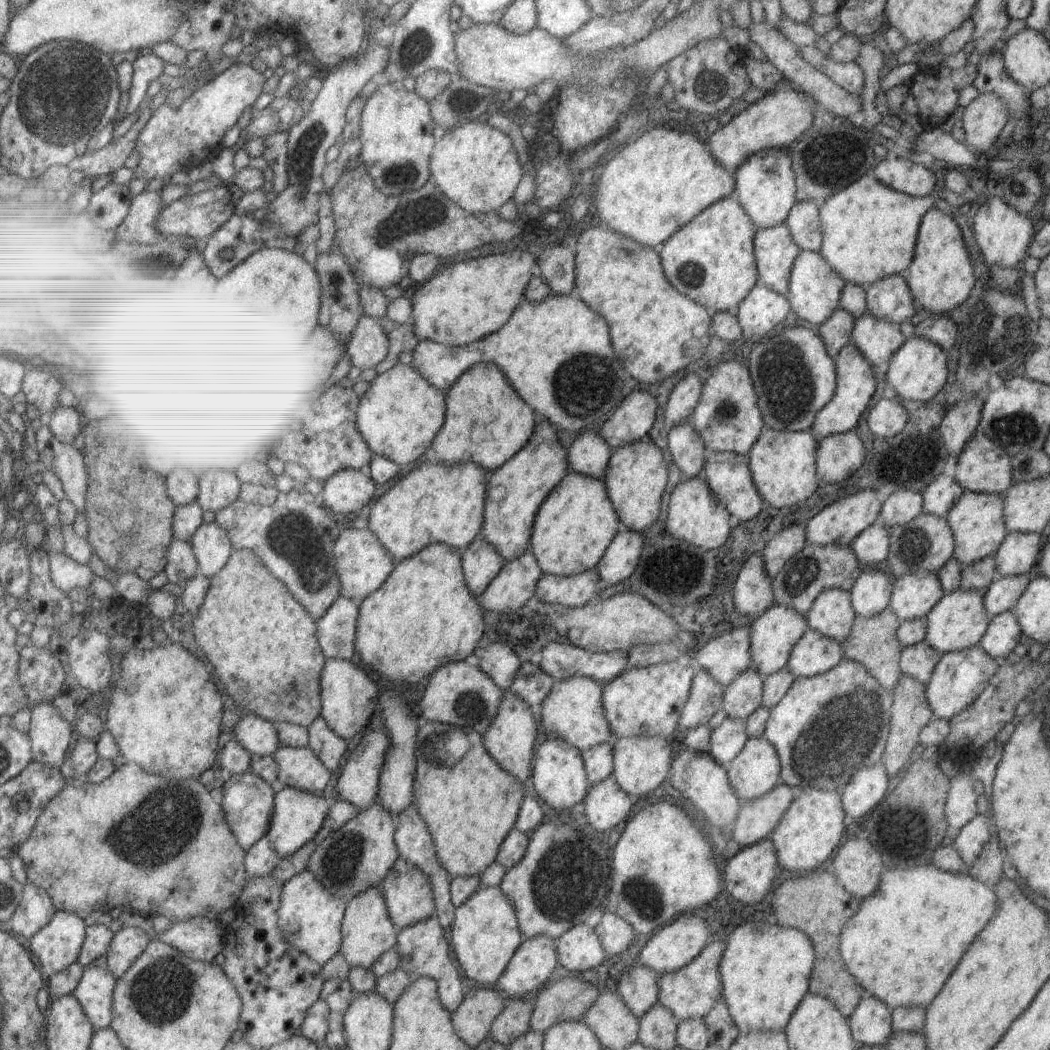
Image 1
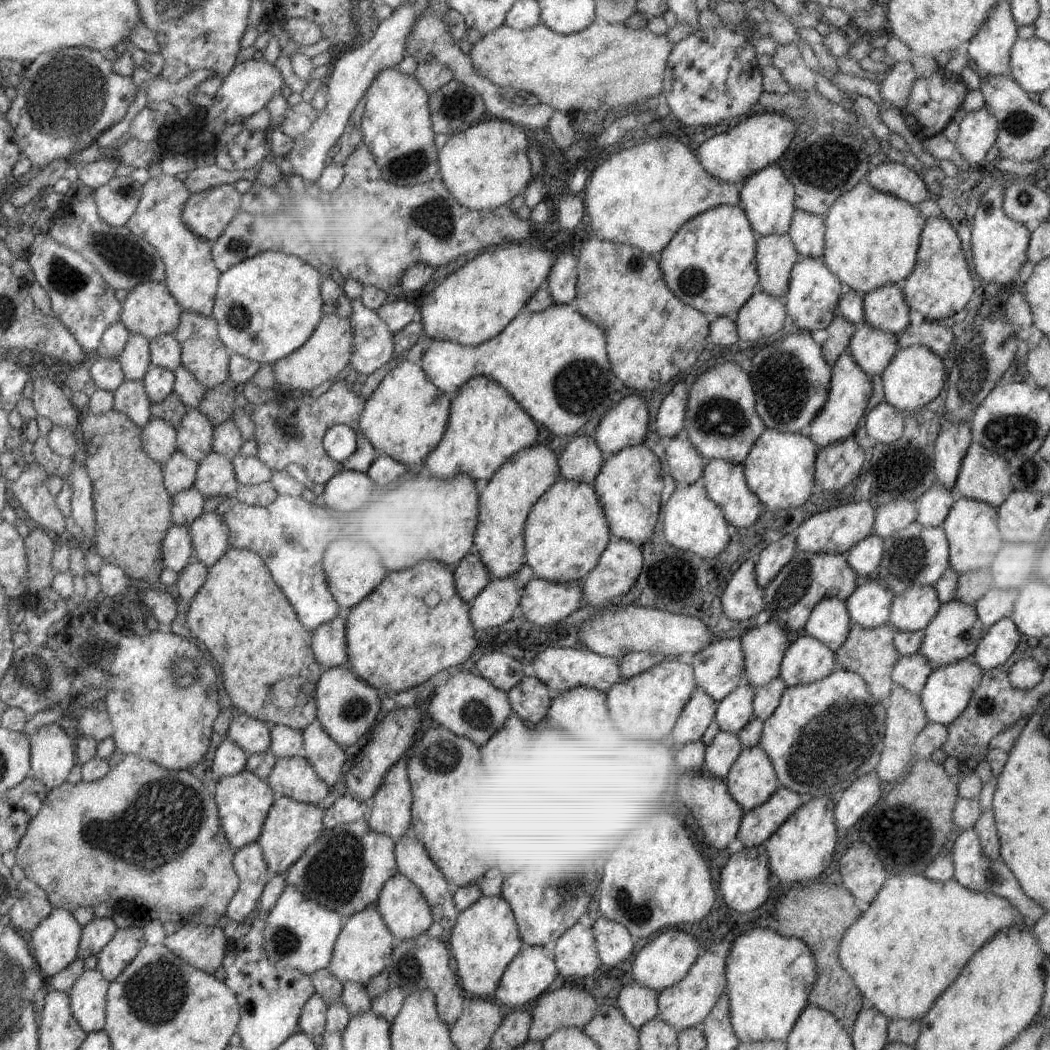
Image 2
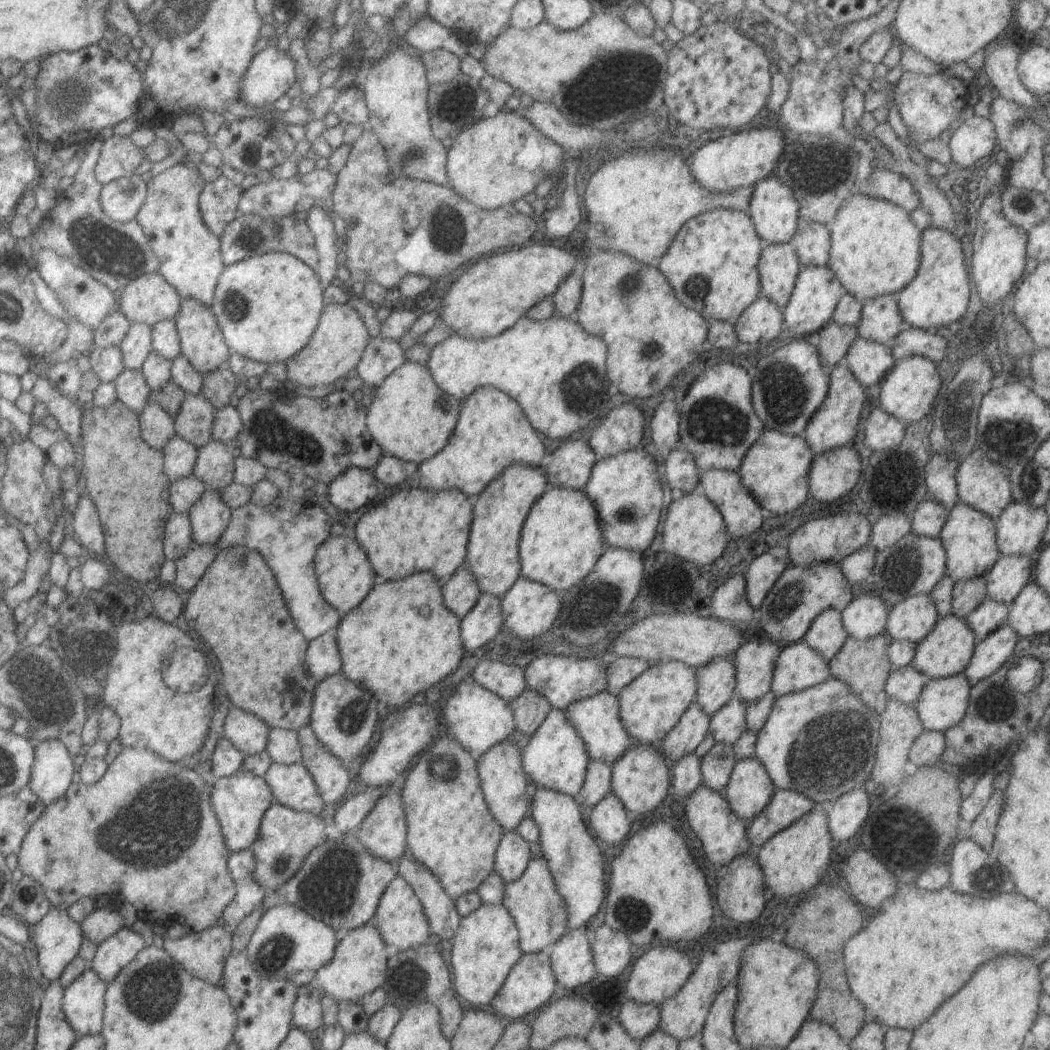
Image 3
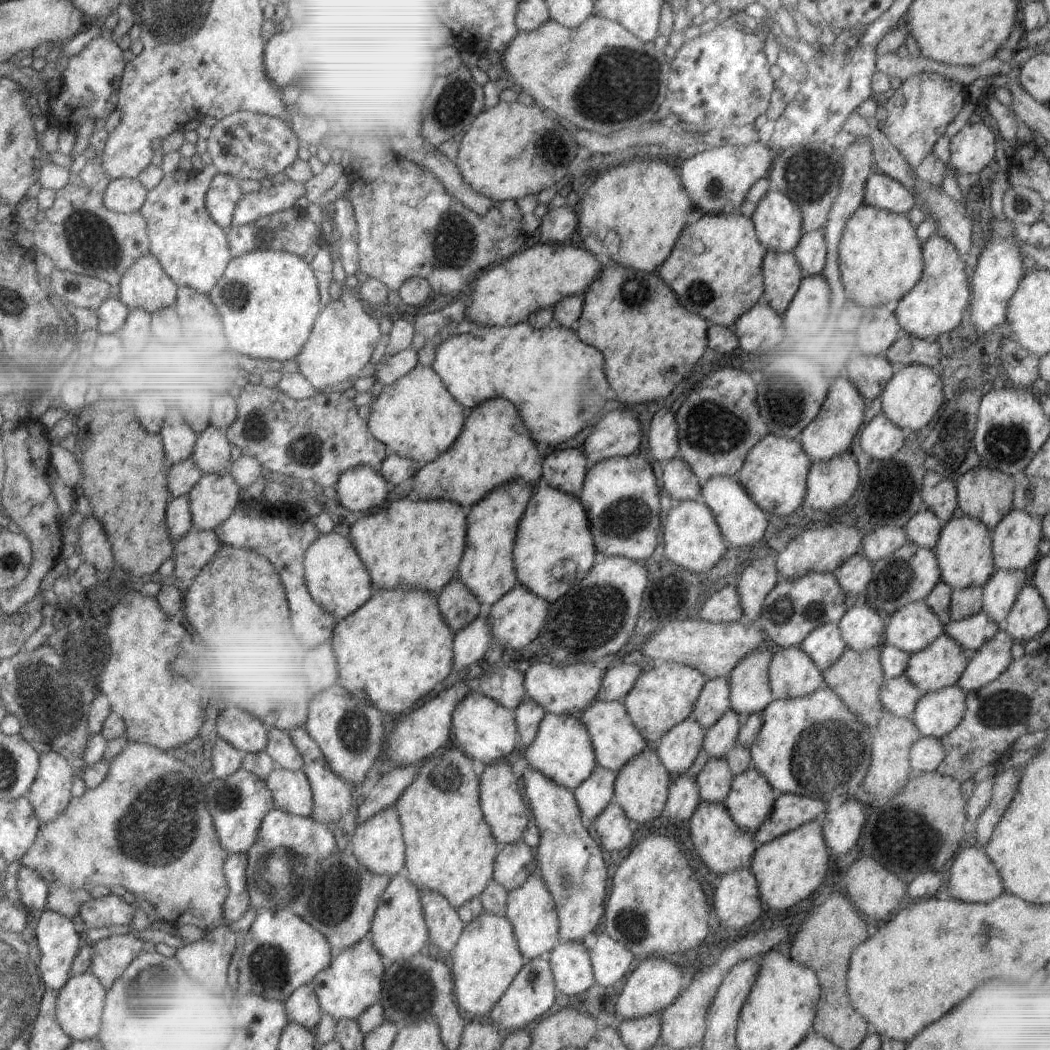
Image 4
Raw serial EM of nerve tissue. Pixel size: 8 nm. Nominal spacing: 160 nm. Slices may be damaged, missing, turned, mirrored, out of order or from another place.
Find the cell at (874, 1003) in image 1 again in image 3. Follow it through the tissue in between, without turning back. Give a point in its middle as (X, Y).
(867, 1048)

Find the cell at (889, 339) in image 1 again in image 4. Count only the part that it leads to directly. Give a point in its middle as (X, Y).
(868, 373)

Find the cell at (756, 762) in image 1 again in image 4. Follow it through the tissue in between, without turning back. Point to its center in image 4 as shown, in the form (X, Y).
(749, 802)

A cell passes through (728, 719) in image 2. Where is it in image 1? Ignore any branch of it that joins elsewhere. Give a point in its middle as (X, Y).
(742, 697)

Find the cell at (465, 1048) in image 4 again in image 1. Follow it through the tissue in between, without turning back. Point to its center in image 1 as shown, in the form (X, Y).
(472, 1020)

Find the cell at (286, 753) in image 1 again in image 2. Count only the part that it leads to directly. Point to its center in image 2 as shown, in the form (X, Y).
(292, 777)

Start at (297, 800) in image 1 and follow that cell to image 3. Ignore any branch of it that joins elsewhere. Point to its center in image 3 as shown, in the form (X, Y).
(286, 836)

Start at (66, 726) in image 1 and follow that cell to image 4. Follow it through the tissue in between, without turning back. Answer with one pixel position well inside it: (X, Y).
(50, 793)

